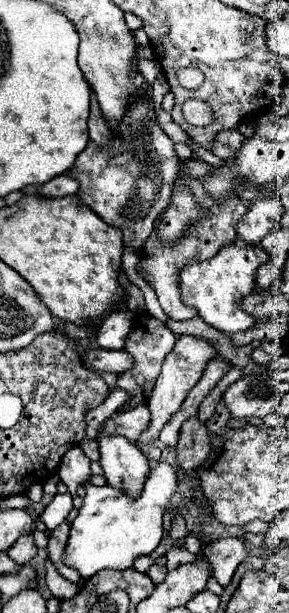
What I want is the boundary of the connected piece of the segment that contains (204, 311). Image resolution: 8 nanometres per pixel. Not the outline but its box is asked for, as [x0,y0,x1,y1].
[180,243,268,335]

